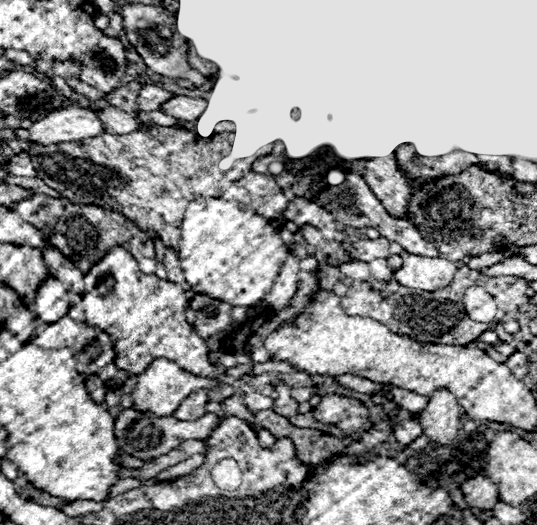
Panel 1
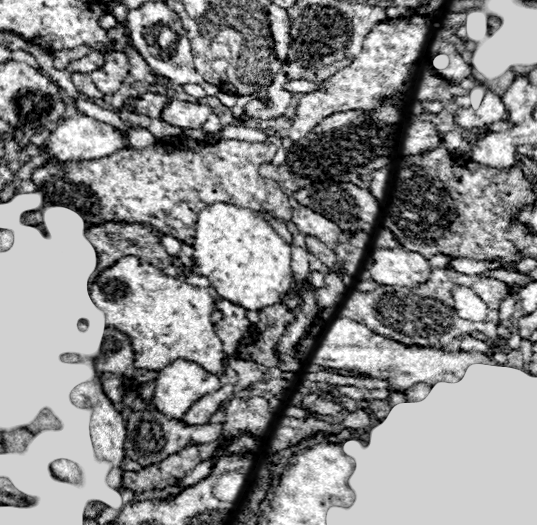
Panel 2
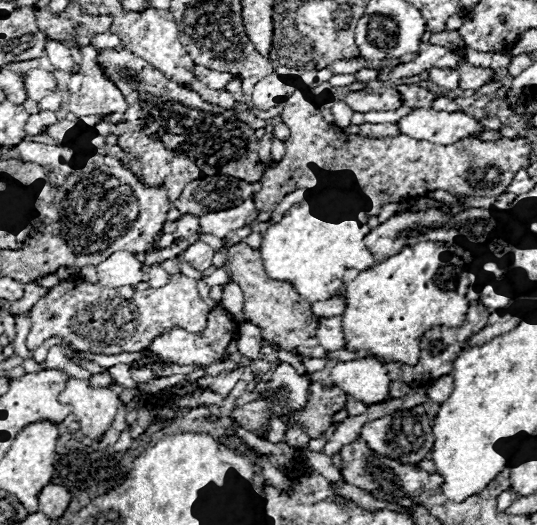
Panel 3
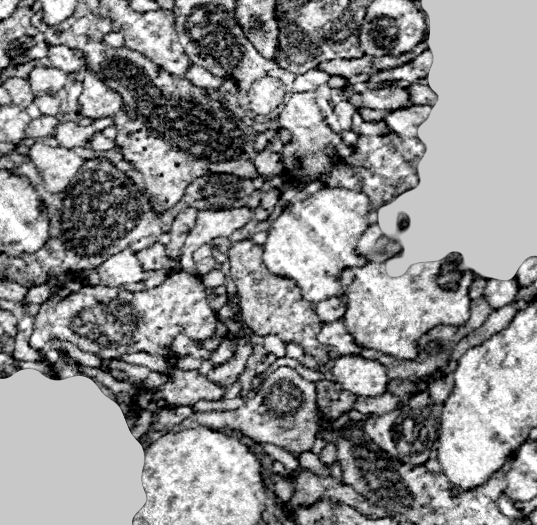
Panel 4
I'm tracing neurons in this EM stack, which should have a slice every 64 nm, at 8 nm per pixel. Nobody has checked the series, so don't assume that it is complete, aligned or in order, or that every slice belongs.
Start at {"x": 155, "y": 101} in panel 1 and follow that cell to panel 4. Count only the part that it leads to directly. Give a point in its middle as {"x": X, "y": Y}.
{"x": 426, "y": 96}

